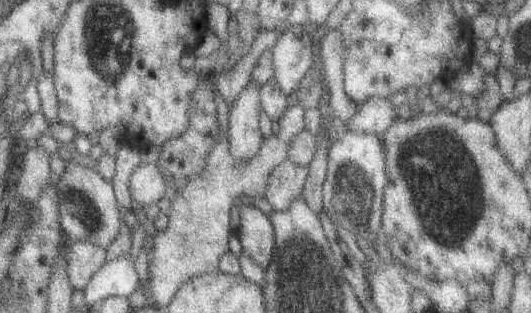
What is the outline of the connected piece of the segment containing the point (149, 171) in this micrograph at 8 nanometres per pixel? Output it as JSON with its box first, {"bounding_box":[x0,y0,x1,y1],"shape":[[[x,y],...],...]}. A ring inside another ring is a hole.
{"bounding_box":[127,162,174,208],"shape":[[[156,162],[140,163],[130,173],[127,188],[132,202],[146,208],[160,198],[170,198],[174,190],[166,184],[164,174],[156,168]]]}

